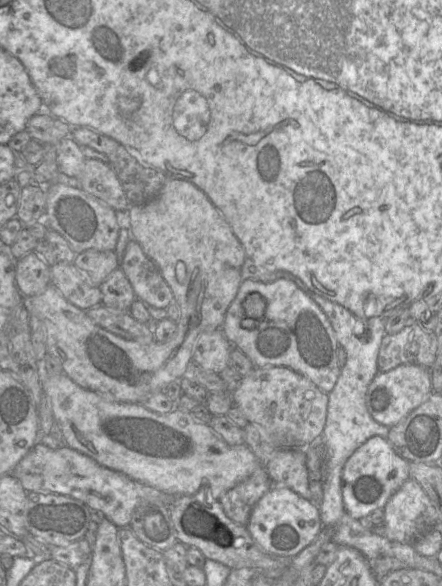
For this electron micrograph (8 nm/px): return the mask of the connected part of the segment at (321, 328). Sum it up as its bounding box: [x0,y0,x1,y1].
[222,280,342,394]

